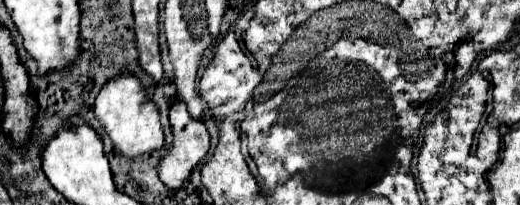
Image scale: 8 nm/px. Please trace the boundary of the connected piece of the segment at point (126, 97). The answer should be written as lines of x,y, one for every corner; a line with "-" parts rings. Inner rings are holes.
122,73
108,81
96,97
94,115
102,123
104,131
114,143
114,151
124,159
138,159
142,155
150,155
152,151
160,151
164,145
164,133
158,119
156,105
146,97
138,79
128,73

